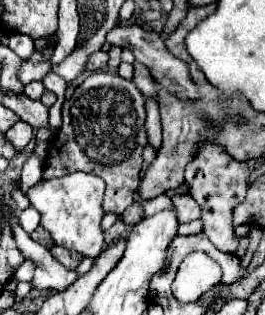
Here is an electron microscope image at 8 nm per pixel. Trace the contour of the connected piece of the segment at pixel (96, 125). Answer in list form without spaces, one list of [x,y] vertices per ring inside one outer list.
[[[93,72],[87,76],[73,94],[63,102],[63,124],[55,132],[55,136],[49,140],[47,148],[47,160],[43,164],[43,180],[55,178],[55,176],[65,176],[71,172],[89,172],[95,176],[101,176],[107,184],[105,190],[105,204],[103,212],[113,212],[121,214],[127,206],[133,202],[133,192],[139,188],[141,180],[141,166],[143,158],[141,152],[147,144],[147,132],[145,132],[145,98],[137,90],[137,86],[131,80],[125,80],[117,74],[109,72]]]

